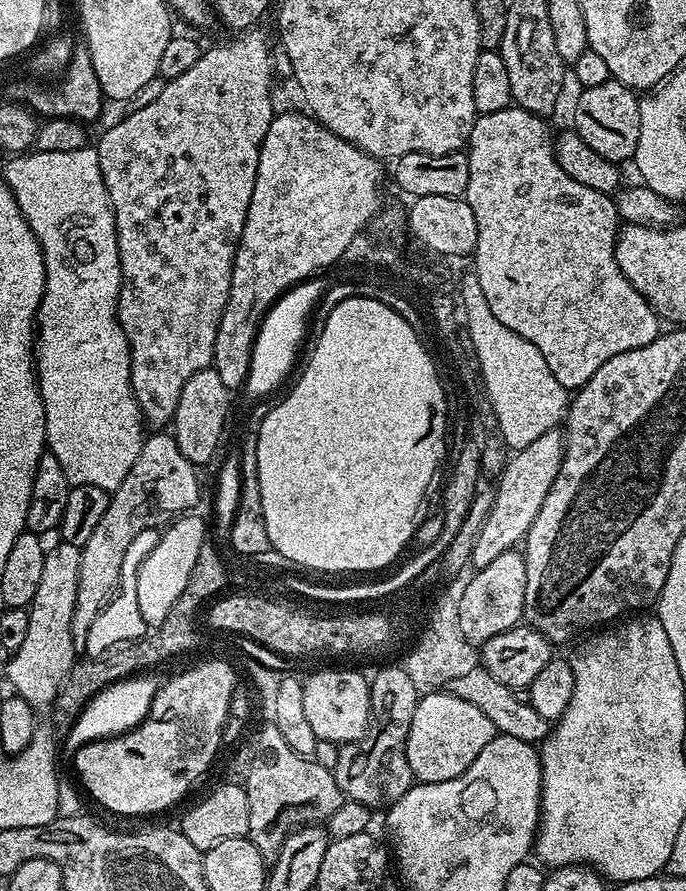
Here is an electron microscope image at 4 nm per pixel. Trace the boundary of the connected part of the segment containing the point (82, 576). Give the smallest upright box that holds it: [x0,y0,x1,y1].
[72,430,201,645]

